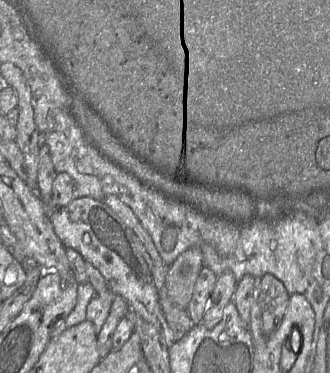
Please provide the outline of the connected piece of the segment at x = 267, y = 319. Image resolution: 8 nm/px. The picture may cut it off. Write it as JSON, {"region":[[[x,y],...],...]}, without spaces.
{"region":[[[265,274],[257,280],[256,299],[261,313],[262,331],[271,335],[280,326],[289,303],[289,295],[280,280]]]}

